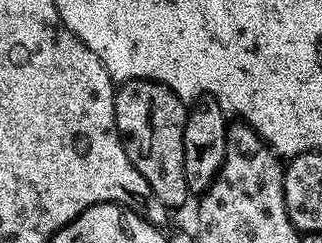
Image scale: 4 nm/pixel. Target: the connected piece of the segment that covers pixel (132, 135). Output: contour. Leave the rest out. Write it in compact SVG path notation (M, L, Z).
M126 81L116 89L116 126L130 163L146 179L163 205L175 207L190 200L186 167L182 167L182 131L189 106L174 91L157 81Z

